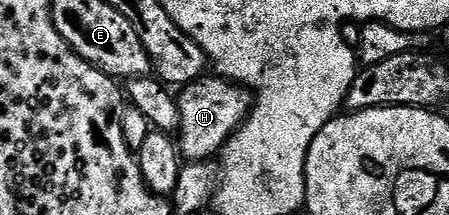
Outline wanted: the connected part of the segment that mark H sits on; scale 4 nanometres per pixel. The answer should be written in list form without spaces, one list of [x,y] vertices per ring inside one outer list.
[[[205,75],[184,86],[178,94],[179,127],[177,148],[187,161],[206,162],[227,144],[228,138],[243,124],[254,105],[254,94],[236,82],[218,75]]]

